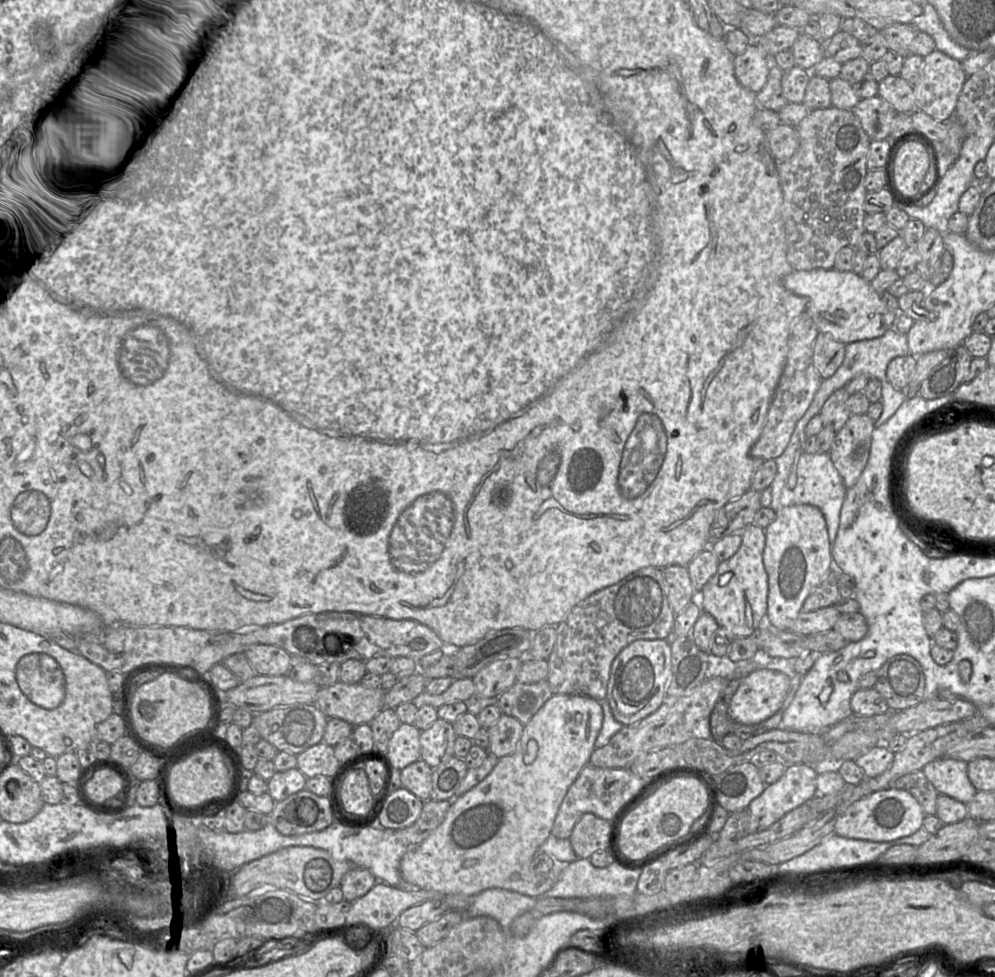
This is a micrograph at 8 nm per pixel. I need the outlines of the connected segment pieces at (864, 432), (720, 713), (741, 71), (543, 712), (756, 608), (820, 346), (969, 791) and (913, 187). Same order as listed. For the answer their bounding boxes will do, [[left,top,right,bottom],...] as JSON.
[[829,414,874,489],[710,686,784,742],[734,41,771,94],[400,695,603,898],[699,524,769,638],[813,332,846,380],[923,757,977,804],[894,143,929,195]]

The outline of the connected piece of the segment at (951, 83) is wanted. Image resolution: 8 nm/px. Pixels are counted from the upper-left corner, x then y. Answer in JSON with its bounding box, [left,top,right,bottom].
[913,49,967,122]

